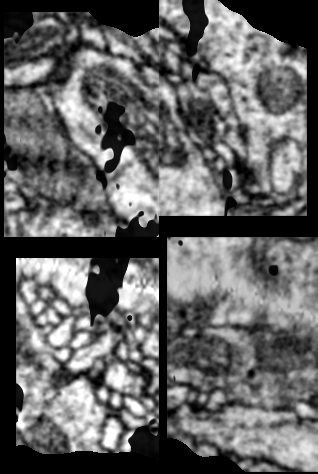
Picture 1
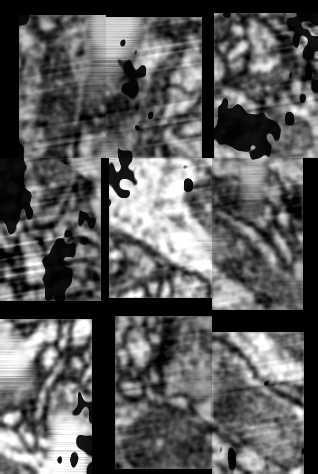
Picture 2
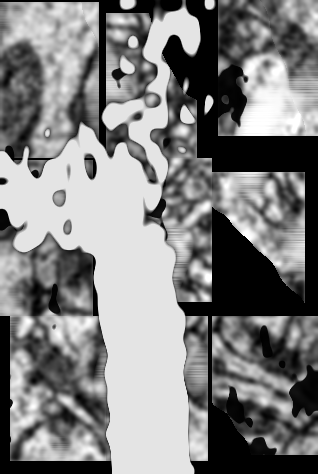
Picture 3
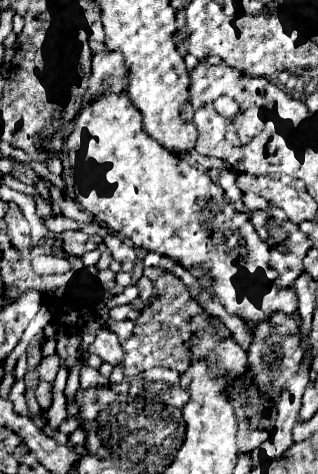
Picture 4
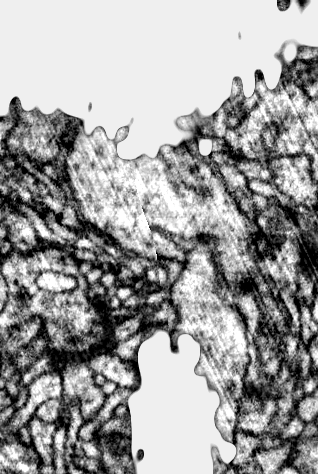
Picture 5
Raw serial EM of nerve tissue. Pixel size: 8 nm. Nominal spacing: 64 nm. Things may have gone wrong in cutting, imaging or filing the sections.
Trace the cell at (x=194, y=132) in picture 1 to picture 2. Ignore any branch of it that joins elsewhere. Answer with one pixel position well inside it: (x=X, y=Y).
(x=246, y=203)

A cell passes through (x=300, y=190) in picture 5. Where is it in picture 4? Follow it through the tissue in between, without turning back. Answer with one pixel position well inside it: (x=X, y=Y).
(x=292, y=196)

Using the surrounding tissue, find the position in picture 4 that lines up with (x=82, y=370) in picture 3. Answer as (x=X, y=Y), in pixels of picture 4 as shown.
(x=161, y=58)

